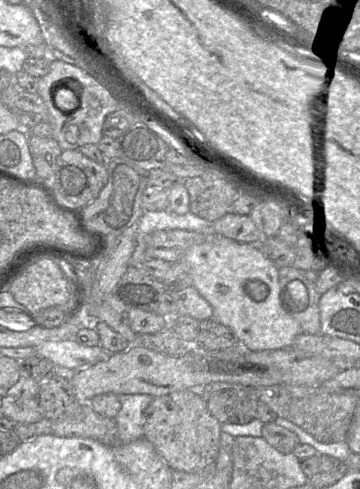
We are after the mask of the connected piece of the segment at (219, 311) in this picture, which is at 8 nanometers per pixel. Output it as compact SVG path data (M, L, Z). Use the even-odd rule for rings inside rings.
M212 235L205 242L190 247L180 260L185 261L185 263L189 266L189 272L193 278L193 286L211 305L213 309L213 318L219 323L229 327L236 335L242 346L245 346L252 351L290 348L292 347L295 338L302 333L299 322L294 317L292 317L282 306L280 299L279 268L277 268L272 260L270 260L262 253L257 244L239 243L221 235Z

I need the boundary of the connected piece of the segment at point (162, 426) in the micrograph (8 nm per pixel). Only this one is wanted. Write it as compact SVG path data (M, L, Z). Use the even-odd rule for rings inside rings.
M190 390L153 397L144 410L143 437L148 440L172 470L196 473L213 463L220 449L221 424L211 415L202 396Z

